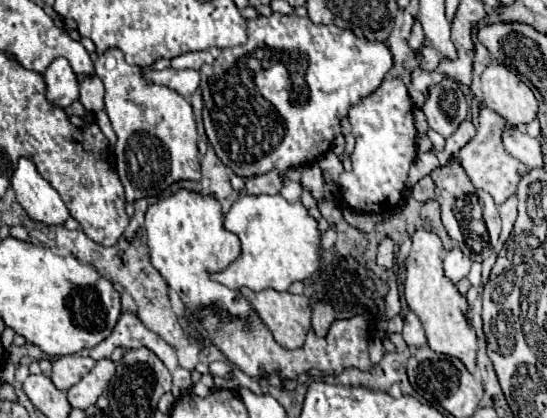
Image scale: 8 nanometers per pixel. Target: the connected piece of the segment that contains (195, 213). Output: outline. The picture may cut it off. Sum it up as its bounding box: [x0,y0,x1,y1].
[144,189,254,319]

